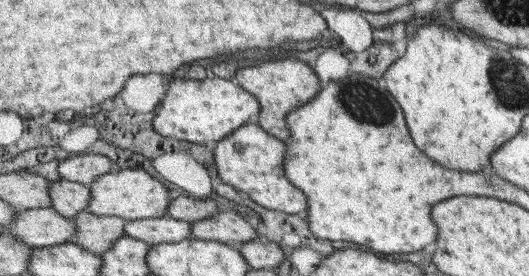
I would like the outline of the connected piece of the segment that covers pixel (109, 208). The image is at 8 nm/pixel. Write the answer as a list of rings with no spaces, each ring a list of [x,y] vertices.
[[[142,168],[114,169],[103,176],[98,176],[89,186],[92,188],[92,200],[86,210],[99,216],[118,216],[128,221],[161,218],[166,216],[168,206],[172,202],[166,185]]]

